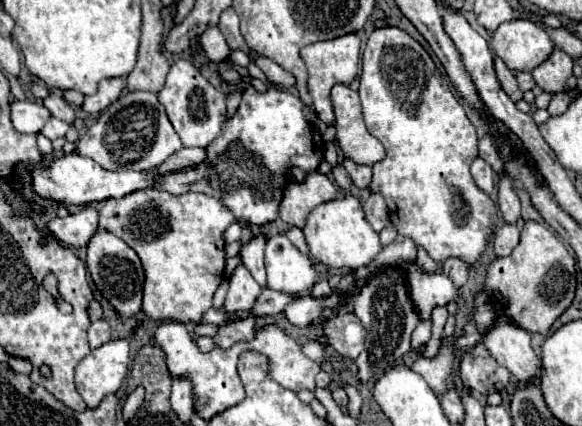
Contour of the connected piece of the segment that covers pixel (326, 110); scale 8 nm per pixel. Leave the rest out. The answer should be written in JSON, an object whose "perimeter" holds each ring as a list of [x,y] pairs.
{"perimeter":[[[350,33],[332,41],[322,41],[322,43],[314,43],[308,45],[300,51],[302,61],[306,63],[308,69],[308,93],[312,97],[314,103],[314,111],[318,113],[320,121],[324,121],[326,125],[334,123],[334,111],[332,111],[332,101],[330,101],[330,89],[338,83],[342,85],[350,85],[354,81],[354,77],[360,71],[360,46],[361,40],[358,35]]]}

